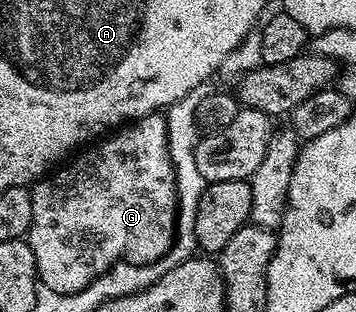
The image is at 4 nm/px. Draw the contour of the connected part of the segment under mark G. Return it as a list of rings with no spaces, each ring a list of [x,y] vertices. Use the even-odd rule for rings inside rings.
[[[161,112],[149,113],[146,117],[138,118],[137,121],[123,124],[121,128],[111,132],[109,136],[102,140],[83,148],[73,158],[75,161],[71,165],[63,164],[61,167],[55,168],[45,179],[33,182],[30,189],[32,219],[28,232],[28,240],[32,247],[32,255],[36,255],[38,280],[45,288],[57,293],[75,293],[84,287],[88,287],[100,274],[109,271],[120,260],[129,261],[131,265],[149,265],[152,261],[159,261],[161,257],[165,257],[169,253],[170,248],[174,246],[176,240],[176,226],[180,221],[178,188],[176,187],[176,175],[174,174],[174,161],[170,157],[168,127],[166,126],[165,116]]]

